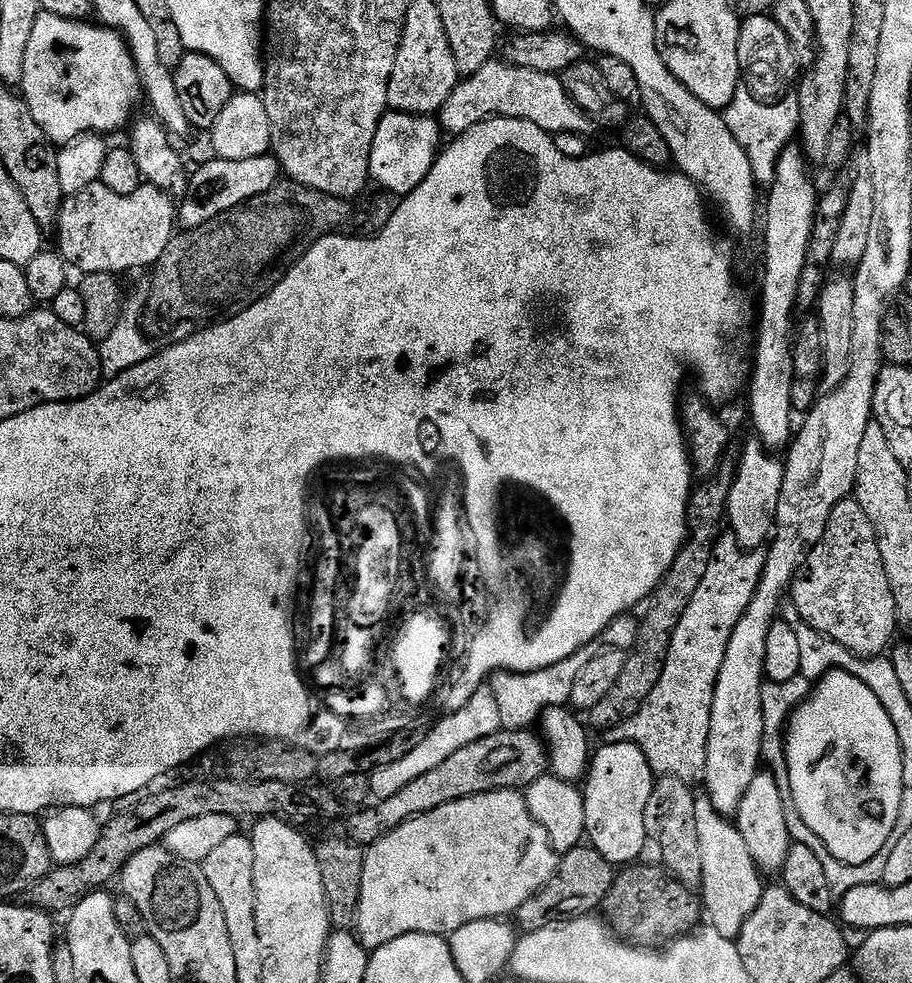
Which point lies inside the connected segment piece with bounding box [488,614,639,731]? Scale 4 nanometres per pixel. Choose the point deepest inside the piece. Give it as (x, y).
(523, 697)

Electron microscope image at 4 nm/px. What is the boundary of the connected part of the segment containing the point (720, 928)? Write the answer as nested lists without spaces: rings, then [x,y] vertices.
[[[697,799],[694,816],[698,821],[698,847],[702,853],[702,878],[699,883],[699,887],[704,888],[702,908],[710,927],[722,934],[722,938],[735,941],[746,926],[746,920],[754,914],[754,910],[758,910],[766,884],[760,881],[762,873],[754,858],[750,858],[750,850],[735,823],[716,810],[710,799]]]

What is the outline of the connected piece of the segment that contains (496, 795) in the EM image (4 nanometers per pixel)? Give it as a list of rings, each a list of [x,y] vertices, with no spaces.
[[[498,790],[478,794],[470,798],[462,798],[458,802],[450,802],[446,806],[438,806],[438,810],[430,810],[430,814],[422,814],[402,826],[398,830],[390,830],[378,842],[367,845],[362,866],[362,890],[356,911],[354,931],[360,937],[360,943],[369,950],[386,946],[386,942],[394,942],[394,938],[402,938],[406,934],[430,934],[431,936],[451,937],[462,926],[475,920],[495,920],[508,918],[520,909],[522,902],[526,902],[535,892],[550,882],[550,878],[559,868],[561,857],[550,846],[550,838],[542,826],[530,814],[524,801],[524,793],[520,790]]]

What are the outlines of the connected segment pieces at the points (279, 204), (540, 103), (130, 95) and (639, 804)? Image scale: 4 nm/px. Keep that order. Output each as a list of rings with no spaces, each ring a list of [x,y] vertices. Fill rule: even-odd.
[[[281,179],[261,196],[250,198],[234,210],[222,214],[217,220],[190,228],[173,235],[170,246],[154,265],[150,279],[153,288],[143,314],[143,329],[149,337],[156,338],[163,332],[171,333],[179,324],[191,322],[219,322],[229,316],[242,314],[258,302],[288,272],[288,269],[322,236],[339,233],[350,216],[349,201],[322,194],[302,186],[297,180]]]
[[[503,62],[487,64],[473,76],[463,77],[440,108],[438,123],[445,133],[459,134],[496,116],[534,122],[534,126],[553,134],[565,132],[587,137],[588,131],[594,128],[590,117],[564,89],[563,79],[559,75],[551,76]]]
[[[41,14],[34,22],[30,44],[26,49],[22,95],[30,106],[30,114],[34,114],[34,122],[42,126],[53,144],[63,146],[80,136],[109,134],[108,132],[118,131],[124,123],[127,125],[133,119],[132,111],[135,110],[136,103],[139,100],[141,103],[142,89],[132,50],[120,33],[96,22]]]
[[[601,744],[591,757],[588,775],[582,784],[586,840],[614,866],[631,866],[640,860],[642,846],[650,842],[646,830],[646,802],[650,802],[654,773],[638,745]]]

